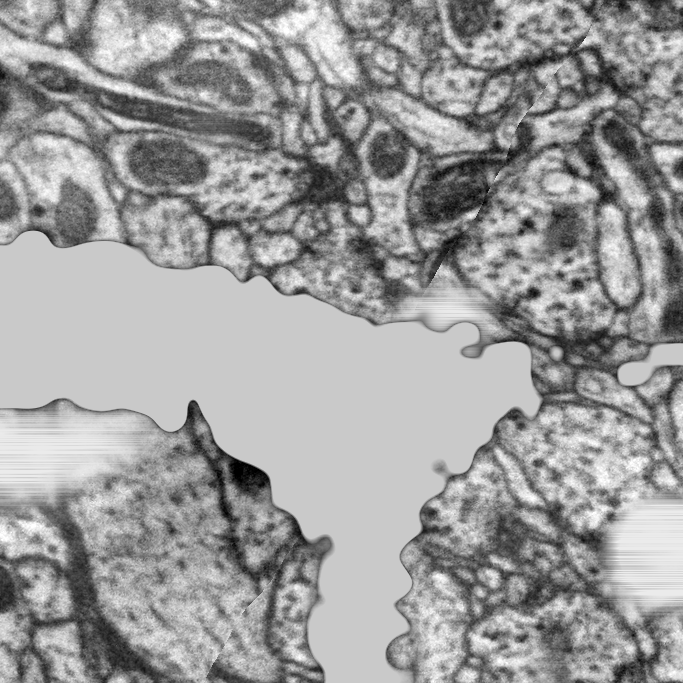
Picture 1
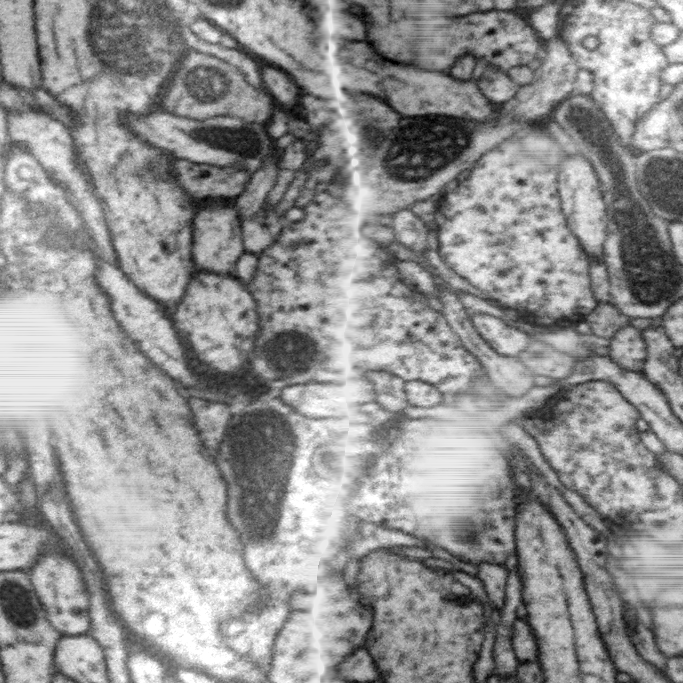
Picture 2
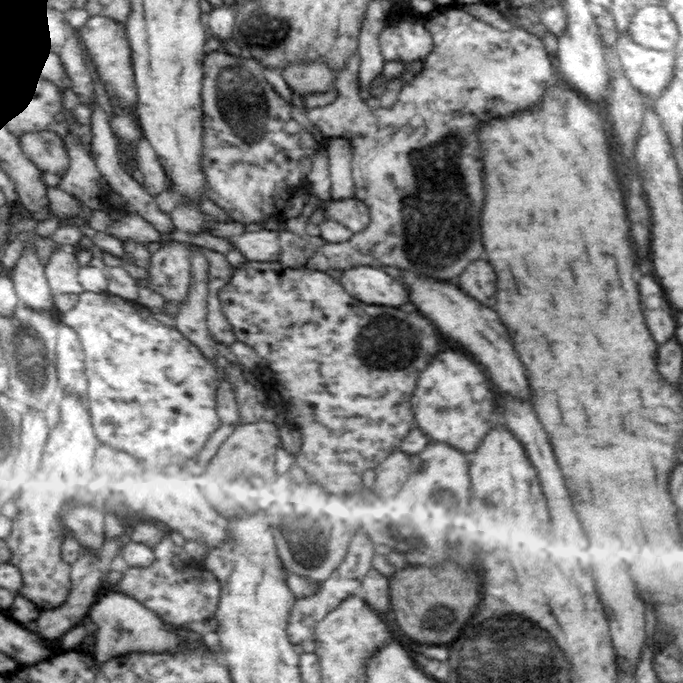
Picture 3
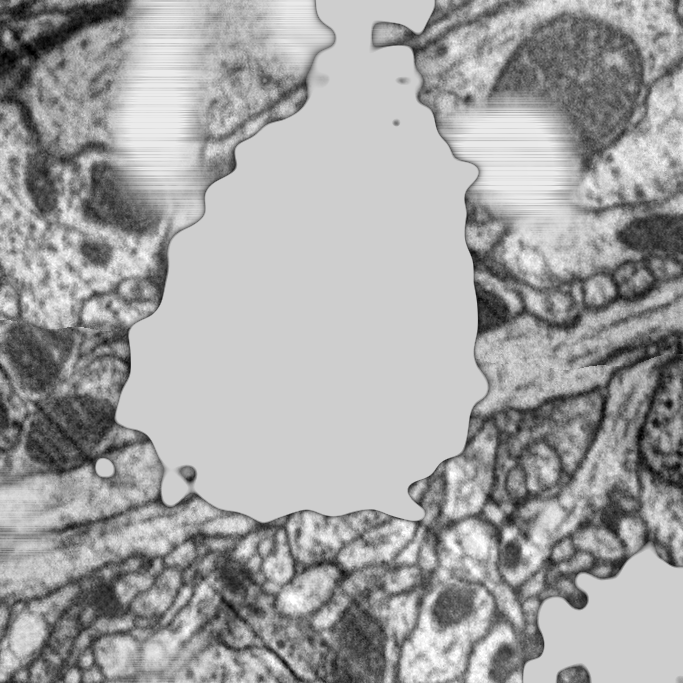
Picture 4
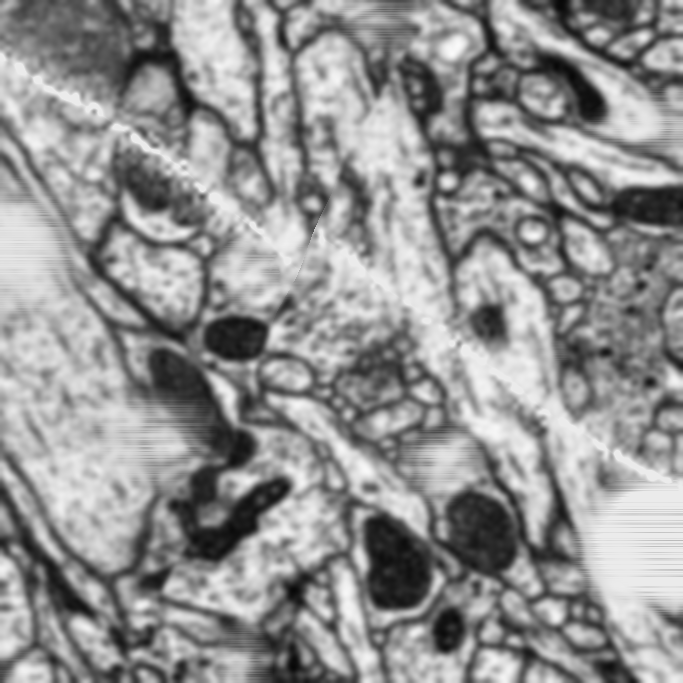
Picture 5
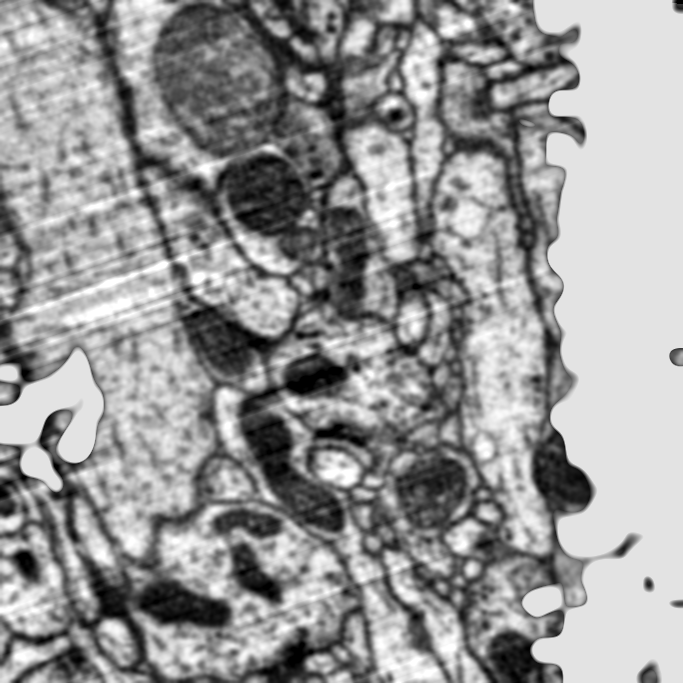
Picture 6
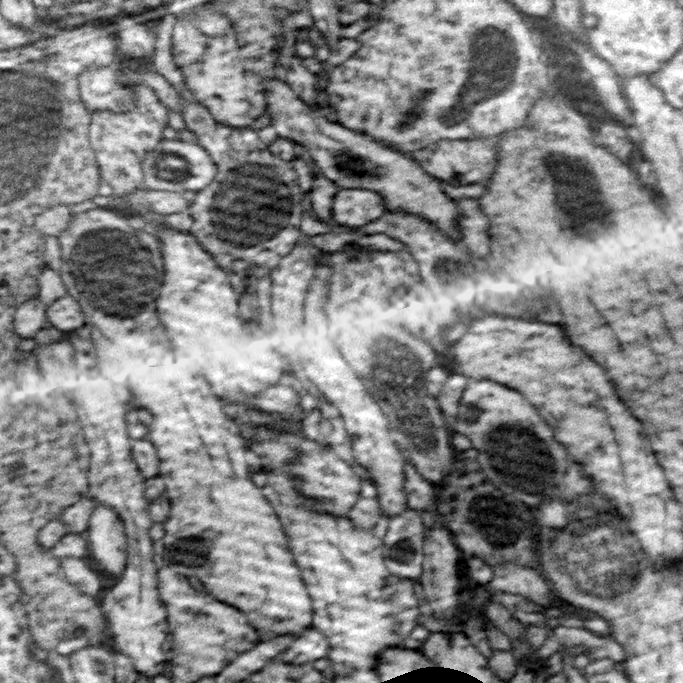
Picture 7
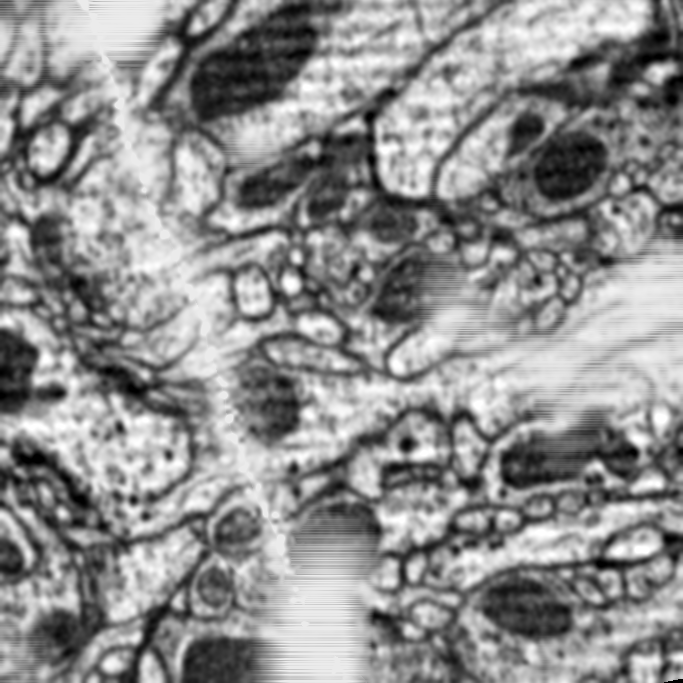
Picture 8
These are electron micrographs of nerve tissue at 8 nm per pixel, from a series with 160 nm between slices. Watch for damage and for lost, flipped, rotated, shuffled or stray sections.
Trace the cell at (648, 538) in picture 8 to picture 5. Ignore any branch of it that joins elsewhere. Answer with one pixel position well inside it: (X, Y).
(543, 96)

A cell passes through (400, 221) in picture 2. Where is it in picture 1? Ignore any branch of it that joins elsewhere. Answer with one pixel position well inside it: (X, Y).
(389, 165)

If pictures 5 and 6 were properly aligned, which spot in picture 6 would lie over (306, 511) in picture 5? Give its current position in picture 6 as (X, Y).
(339, 599)

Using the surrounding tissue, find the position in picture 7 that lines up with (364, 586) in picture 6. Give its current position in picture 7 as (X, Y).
(291, 104)

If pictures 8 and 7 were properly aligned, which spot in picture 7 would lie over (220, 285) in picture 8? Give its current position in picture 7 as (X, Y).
(375, 168)

